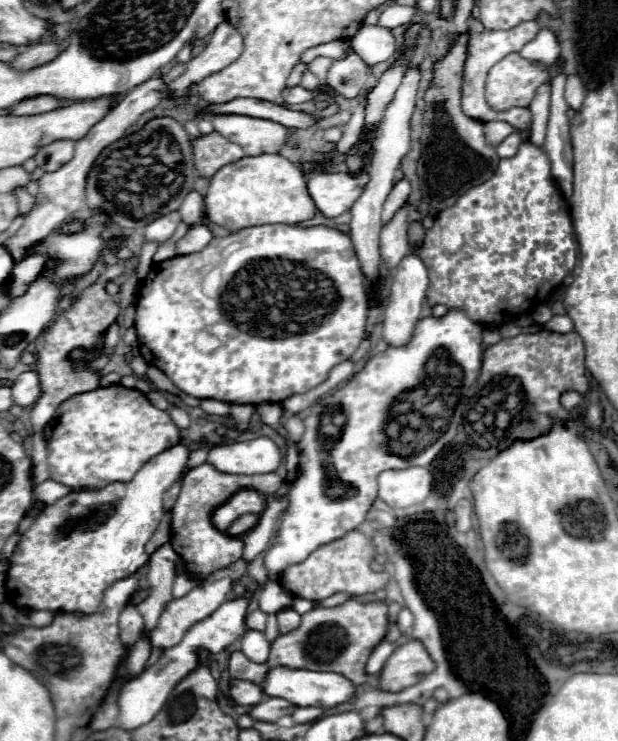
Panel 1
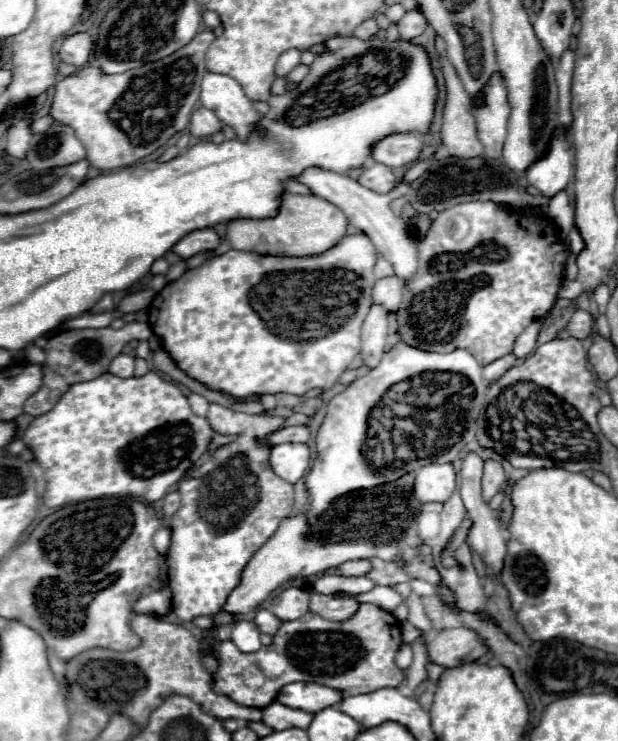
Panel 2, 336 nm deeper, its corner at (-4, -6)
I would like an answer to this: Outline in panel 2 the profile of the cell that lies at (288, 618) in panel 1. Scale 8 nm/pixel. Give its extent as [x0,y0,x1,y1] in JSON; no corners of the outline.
[272,587,308,621]

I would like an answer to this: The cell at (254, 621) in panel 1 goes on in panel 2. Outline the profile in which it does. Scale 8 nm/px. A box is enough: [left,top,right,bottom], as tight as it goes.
[254,609,282,635]

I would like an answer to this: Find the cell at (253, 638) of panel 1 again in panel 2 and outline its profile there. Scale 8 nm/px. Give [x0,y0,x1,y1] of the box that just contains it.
[232,621,262,653]

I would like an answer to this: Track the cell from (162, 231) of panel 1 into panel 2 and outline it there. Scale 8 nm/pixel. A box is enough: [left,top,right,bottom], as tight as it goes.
[174,229,220,259]

